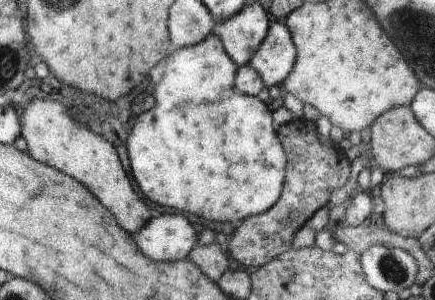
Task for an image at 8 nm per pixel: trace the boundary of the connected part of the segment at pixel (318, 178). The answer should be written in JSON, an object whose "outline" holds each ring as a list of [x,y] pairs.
{"outline":[[[305,117],[275,130],[287,156],[281,196],[267,212],[243,219],[241,226],[235,228],[230,235],[229,246],[225,246],[226,252],[229,252],[234,260],[247,267],[259,268],[292,248],[293,238],[299,228],[302,228],[315,212],[325,207],[329,196],[347,182],[351,171],[351,161],[345,154],[335,150],[331,145],[332,141],[319,142],[314,124]]]}

